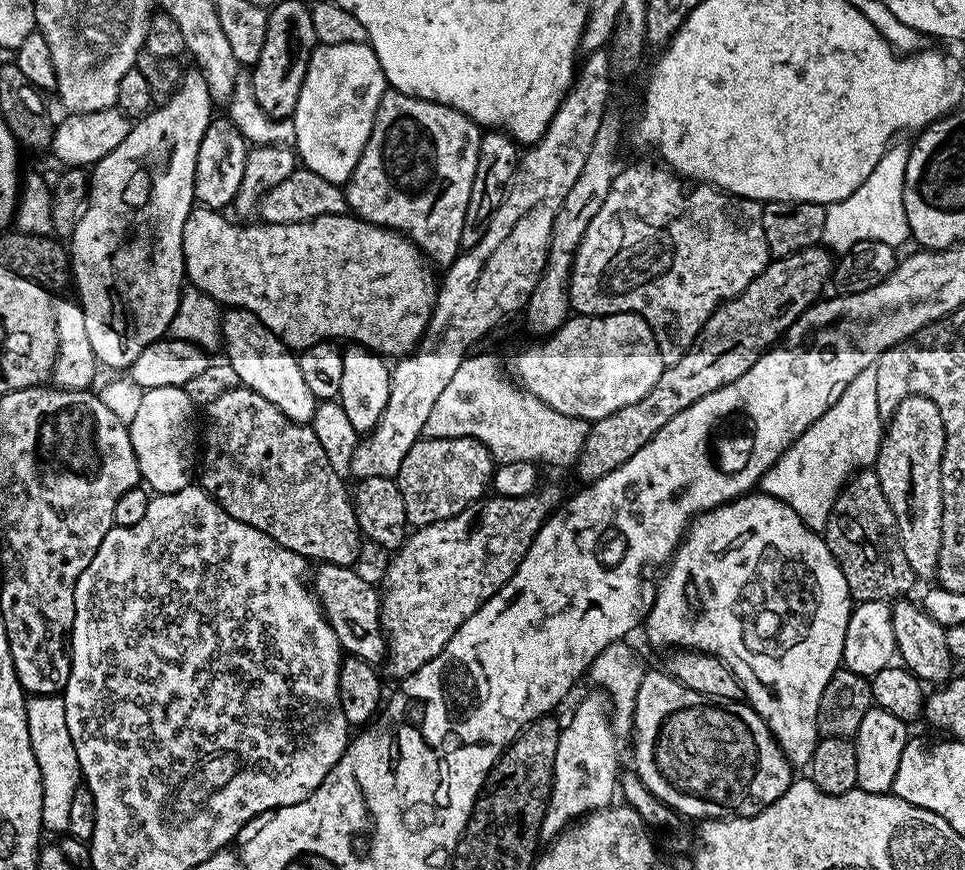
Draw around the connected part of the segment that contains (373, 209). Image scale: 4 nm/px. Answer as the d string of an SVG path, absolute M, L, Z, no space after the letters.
M395 90L385 91L378 102L362 158L344 188L351 215L359 216L361 220L380 228L392 228L408 237L431 263L433 260L441 266L453 264L462 251L462 226L472 201L481 135L481 129L469 116L450 106L407 96Z

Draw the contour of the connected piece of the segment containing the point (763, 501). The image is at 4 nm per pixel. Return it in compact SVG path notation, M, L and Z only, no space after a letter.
M753 490L747 496L740 496L728 504L710 509L709 512L699 513L689 523L683 540L673 552L671 560L667 561L664 570L664 577L661 578L660 585L656 588L656 601L653 602L652 609L649 612L647 609L646 612L649 642L657 644L660 648L668 648L667 650L677 648L694 652L709 652L711 656L719 656L740 680L740 684L744 687L747 703L751 704L755 712L768 723L768 729L776 737L784 755L792 761L793 765L808 766L818 741L816 731L818 702L822 698L822 690L826 690L826 682L830 682L836 669L841 667L844 659L844 639L846 638L848 615L851 614L854 607L854 601L848 594L846 578L840 567L836 565L835 558L830 554L823 535L806 527L800 515L794 510L790 510L790 506L786 506L786 502L768 496L759 490Z

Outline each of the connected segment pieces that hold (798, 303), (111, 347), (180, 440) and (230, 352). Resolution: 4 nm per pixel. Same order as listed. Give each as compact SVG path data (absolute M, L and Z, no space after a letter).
M824 246L807 248L789 256L769 259L768 265L754 277L750 286L746 286L746 290L739 292L734 299L719 304L696 336L692 349L682 358L678 358L676 364L664 367L662 378L654 382L654 390L650 390L646 398L642 398L634 406L622 406L622 410L614 410L614 414L595 421L589 427L586 446L582 446L580 459L576 461L574 471L584 479L584 482L606 478L606 474L610 474L610 470L618 470L622 462L630 462L630 458L634 458L634 454L638 454L638 450L642 450L642 446L646 446L646 442L650 442L654 434L658 434L658 430L662 430L662 426L666 426L666 422L674 418L674 414L682 414L682 410L686 410L686 406L694 406L698 398L706 398L706 394L742 378L742 374L746 374L746 370L754 366L758 357L773 347L807 308L821 299L823 292L820 291L824 288L824 279L827 276L829 279L833 272L833 253Z
M191 70L181 78L178 87L167 97L168 104L161 108L153 107L144 113L129 127L126 138L110 150L100 160L96 161L90 172L90 191L86 197L84 211L80 214L75 228L70 233L70 276L74 281L74 288L80 291L78 303L80 309L84 312L86 318L86 334L90 334L90 346L94 346L94 354L101 365L108 368L131 369L133 362L150 346L155 340L161 339L171 329L172 319L180 305L180 293L182 285L186 280L184 270L184 224L188 220L188 215L192 212L194 201L196 200L196 191L194 182L196 181L196 159L198 158L198 146L202 142L202 134L206 134L208 125L213 123L212 107L214 101L208 93L208 84L204 81L204 75L198 70Z
M150 388L145 391L138 412L128 424L130 442L134 446L140 467L140 479L153 493L177 492L189 487L194 476L194 464L188 457L192 448L192 435L198 428L188 424L194 405L183 388Z
M228 308L220 322L222 352L225 352L226 363L234 368L241 385L266 398L286 418L299 424L308 424L318 405L314 394L310 394L310 386L302 378L302 370L298 370L297 353L281 342L265 324L252 312L244 308Z

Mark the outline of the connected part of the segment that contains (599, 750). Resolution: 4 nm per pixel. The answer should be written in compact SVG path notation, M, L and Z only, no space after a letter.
M603 695L588 696L576 708L569 724L560 729L558 754L554 754L554 778L552 796L542 818L540 835L555 838L564 829L581 818L613 803L612 795L618 792L618 767L616 768L616 743L618 737L612 731L609 716L610 704Z

